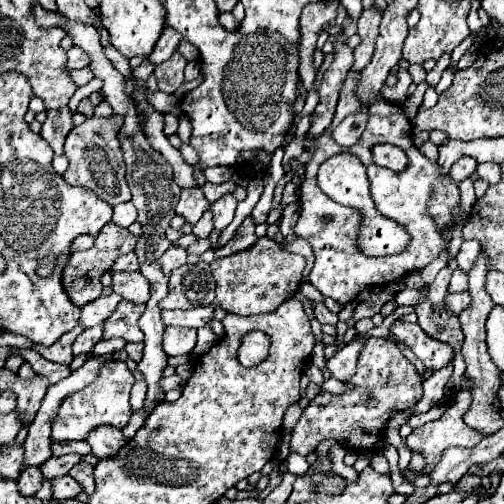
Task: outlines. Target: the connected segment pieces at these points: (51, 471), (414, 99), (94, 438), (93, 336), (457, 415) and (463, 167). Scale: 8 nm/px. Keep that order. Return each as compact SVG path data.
M66 454L66 456L60 456L60 458L50 456L46 462L40 464L42 476L48 478L48 480L58 478L58 476L64 476L64 474L68 474L68 470L70 470L72 466L76 466L78 462L80 462L80 456L78 456L78 454Z
M426 82L418 84L414 93L404 102L402 107L404 112L406 114L409 114L406 115L409 120L413 119L418 113L418 109L420 107L421 100L423 99L425 89L428 87L429 85Z
M98 426L96 430L92 430L92 434L88 434L86 442L90 444L94 456L108 458L108 456L114 456L118 452L118 448L126 442L126 438L124 438L120 428Z
M94 326L94 328L86 328L76 340L74 340L74 356L80 354L90 354L92 346L102 338L102 326Z
M460 390L460 392L456 392L454 402L446 408L446 412L442 414L440 420L428 422L428 424L424 424L424 426L412 430L412 434L406 438L406 444L410 446L412 452L420 454L420 456L426 460L426 466L424 466L424 470L420 470L420 472L404 470L404 472L402 472L402 478L404 478L406 482L412 482L418 474L430 474L430 472L434 470L434 466L440 462L440 458L442 458L442 454L444 454L444 450L446 450L448 446L466 446L466 448L474 448L474 446L484 438L482 434L476 434L476 430L470 430L470 426L466 426L464 420L462 420L464 412L468 410L468 406L470 406L470 402L472 402L470 398L472 398L470 390Z
M462 156L460 160L456 160L456 162L452 164L452 168L450 168L450 178L456 180L456 182L460 182L460 180L468 178L468 176L476 170L476 166L478 166L478 162L476 162L474 158Z

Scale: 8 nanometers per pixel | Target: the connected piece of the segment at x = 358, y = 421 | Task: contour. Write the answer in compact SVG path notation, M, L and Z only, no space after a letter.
M370 337L360 352L356 374L350 380L356 390L348 394L330 394L320 392L308 408L302 412L302 418L292 430L290 450L298 452L302 456L316 450L316 444L320 440L332 438L338 444L346 448L358 448L358 450L372 450L382 444L380 430L388 422L390 410L410 410L418 404L422 398L422 380L410 364L398 344L388 338Z

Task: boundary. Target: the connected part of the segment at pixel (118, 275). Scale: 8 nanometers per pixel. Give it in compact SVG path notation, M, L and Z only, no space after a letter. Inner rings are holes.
M112 272L112 290L120 294L122 298L136 302L136 304L146 304L150 298L150 284L140 272Z

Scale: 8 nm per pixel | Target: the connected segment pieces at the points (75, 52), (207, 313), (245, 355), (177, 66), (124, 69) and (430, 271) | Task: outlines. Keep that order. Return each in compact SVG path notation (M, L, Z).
M72 46L72 48L68 50L68 62L66 62L66 66L68 66L68 68L84 68L86 64L88 64L88 56L86 56L80 48Z
M212 306L206 308L192 308L192 310L162 310L164 326L186 326L186 328L200 328L212 320Z
M250 330L242 336L238 348L238 360L242 366L256 366L268 356L270 338L260 330Z
M176 52L176 54L172 54L172 58L168 58L166 62L162 62L162 64L158 64L156 68L154 68L154 76L156 76L156 80L158 80L158 88L162 90L162 92L168 92L168 94L172 94L182 82L184 82L184 66L186 66L188 62Z
M104 48L104 52L106 52L106 56L108 56L108 60L128 78L130 76L130 64L128 64L128 60L124 58L124 56L120 56L114 48Z
M444 248L444 252L442 252L436 260L432 260L426 268L420 270L420 276L424 278L424 284L432 284L434 278L436 278L436 274L438 274L446 264L448 264L448 258L446 258L446 248Z

